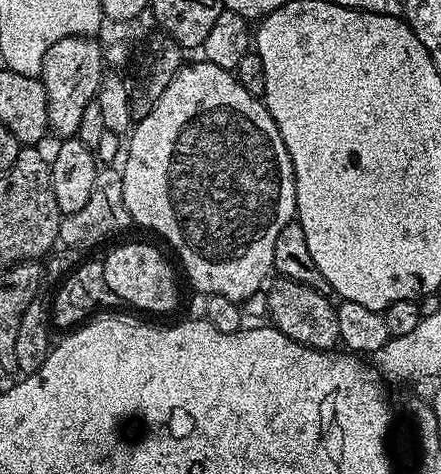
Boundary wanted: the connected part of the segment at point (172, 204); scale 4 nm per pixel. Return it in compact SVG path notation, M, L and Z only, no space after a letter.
M198 61L199 63L188 62L186 65L180 67L179 71L173 77L173 81L169 81L169 85L165 89L165 93L161 93L161 97L157 97L157 105L153 105L153 109L147 114L143 119L138 120L134 124L133 130L130 132L129 138L125 143L125 157L127 155L127 160L121 163L121 170L123 173L123 192L125 193L125 205L127 206L128 213L131 214L132 220L136 224L140 223L143 227L148 227L151 231L156 231L169 246L175 250L174 258L177 260L179 258L178 266L181 268L183 266L183 271L187 274L187 279L192 283L194 290L205 295L216 295L217 297L229 297L236 301L244 301L250 295L255 295L259 290L262 292L264 290L265 284L268 282L267 274L272 274L275 262L273 261L273 245L277 245L277 233L281 233L281 229L285 229L287 223L292 222L296 218L295 214L295 174L293 173L293 165L291 164L291 158L289 157L289 149L285 149L285 141L281 137L281 133L277 129L277 125L273 121L273 117L269 113L269 109L265 104L263 104L262 98L260 96L249 93L249 89L242 87L237 80L235 80L234 74L225 69L221 69L217 65L206 61Z

